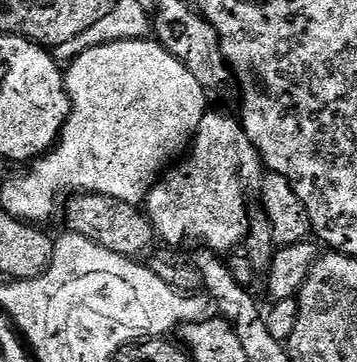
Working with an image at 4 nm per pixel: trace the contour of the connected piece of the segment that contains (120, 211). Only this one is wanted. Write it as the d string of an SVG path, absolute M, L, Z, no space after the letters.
M83 192L74 195L64 205L63 216L64 212L65 228L70 233L82 235L83 238L90 239L91 242L103 246L106 250L111 250L114 254L141 258L141 255L144 257L154 247L153 223L150 222L149 217L138 205L119 202L119 198L100 196L98 192Z

